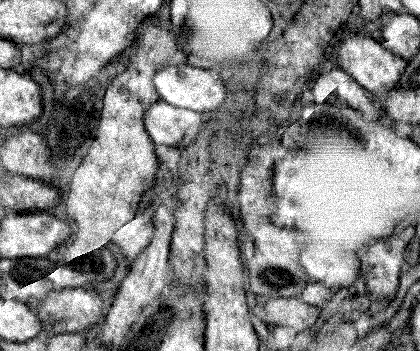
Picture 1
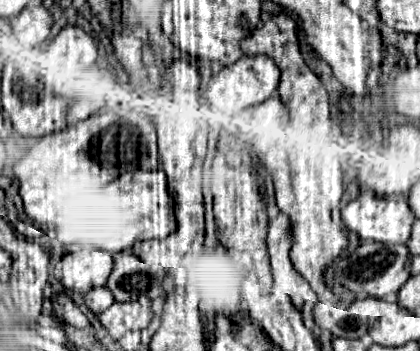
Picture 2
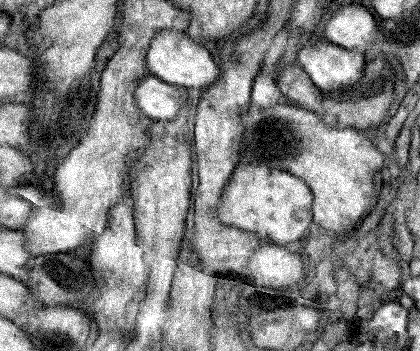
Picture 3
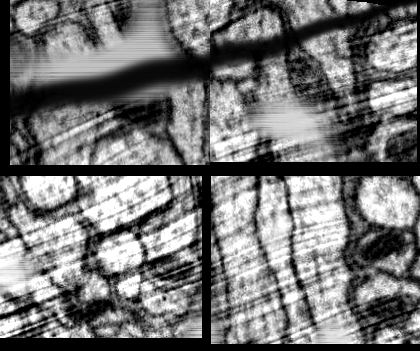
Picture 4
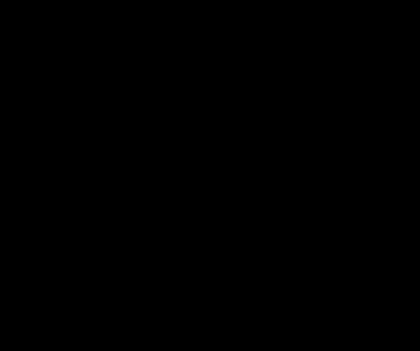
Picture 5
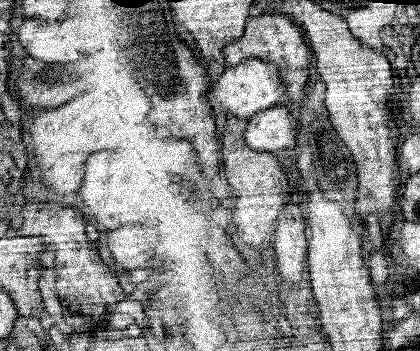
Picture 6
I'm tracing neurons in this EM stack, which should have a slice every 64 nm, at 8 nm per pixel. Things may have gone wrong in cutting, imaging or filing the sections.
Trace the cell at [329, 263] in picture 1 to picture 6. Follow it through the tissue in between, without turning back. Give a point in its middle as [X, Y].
[131, 246]

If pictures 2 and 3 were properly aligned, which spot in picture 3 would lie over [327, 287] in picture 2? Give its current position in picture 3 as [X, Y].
[114, 297]

